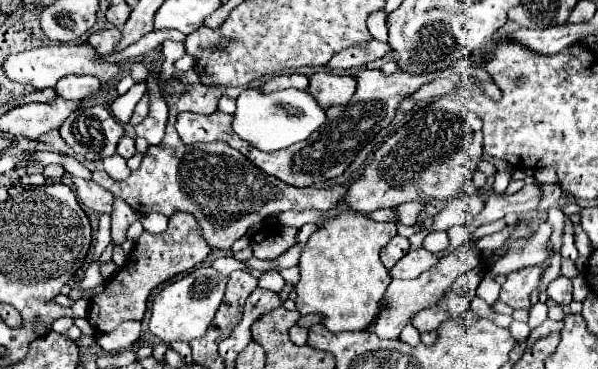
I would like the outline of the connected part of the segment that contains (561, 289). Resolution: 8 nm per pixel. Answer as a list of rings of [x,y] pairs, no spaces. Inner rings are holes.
[[[559,275],[555,281],[549,283],[549,287],[545,289],[547,297],[559,305],[569,305],[571,303],[571,279]]]

